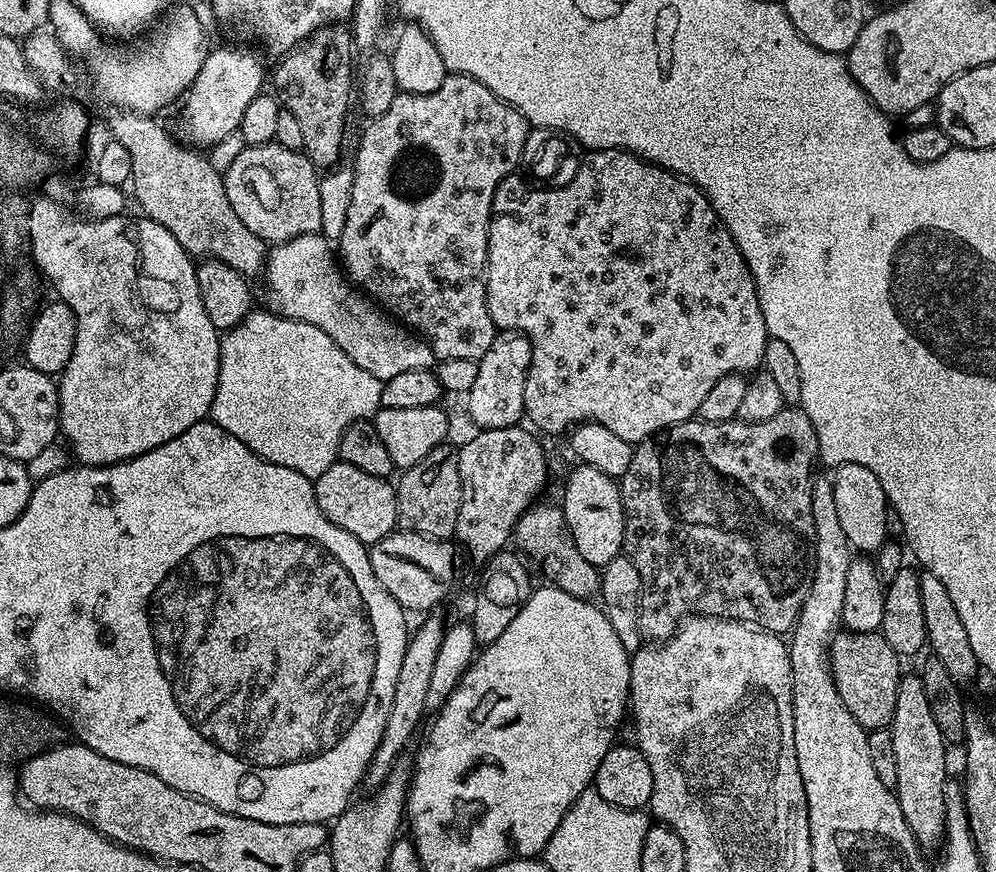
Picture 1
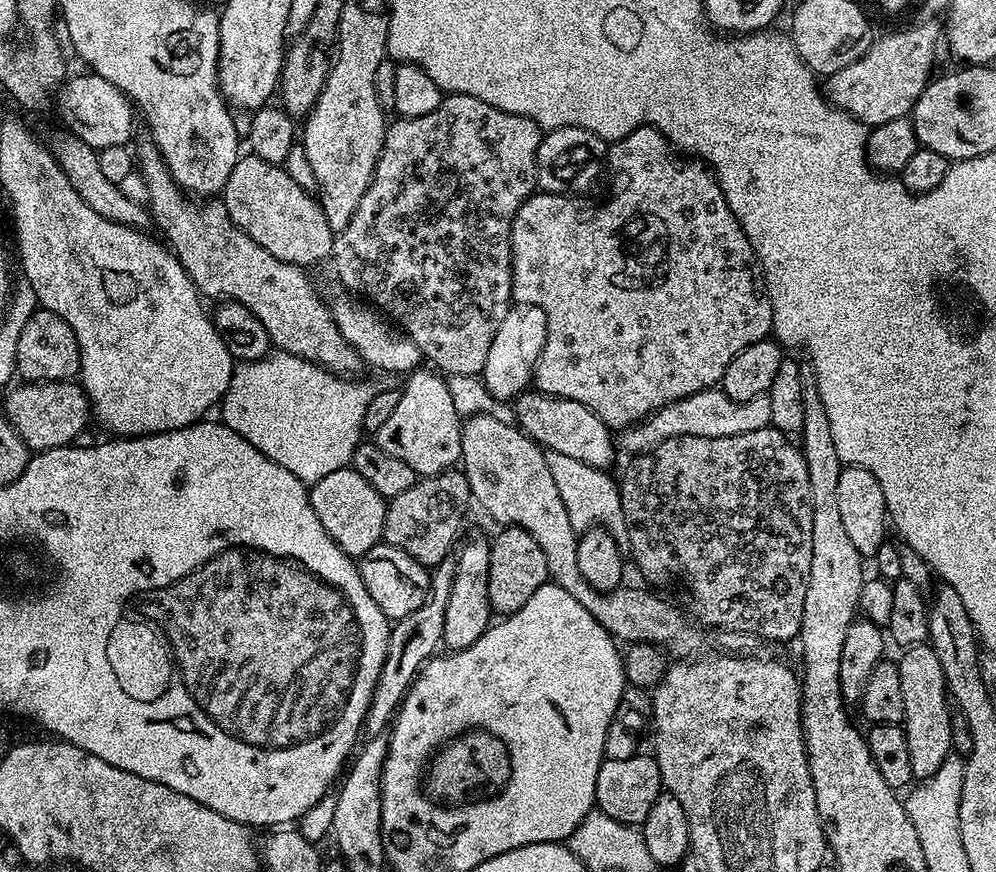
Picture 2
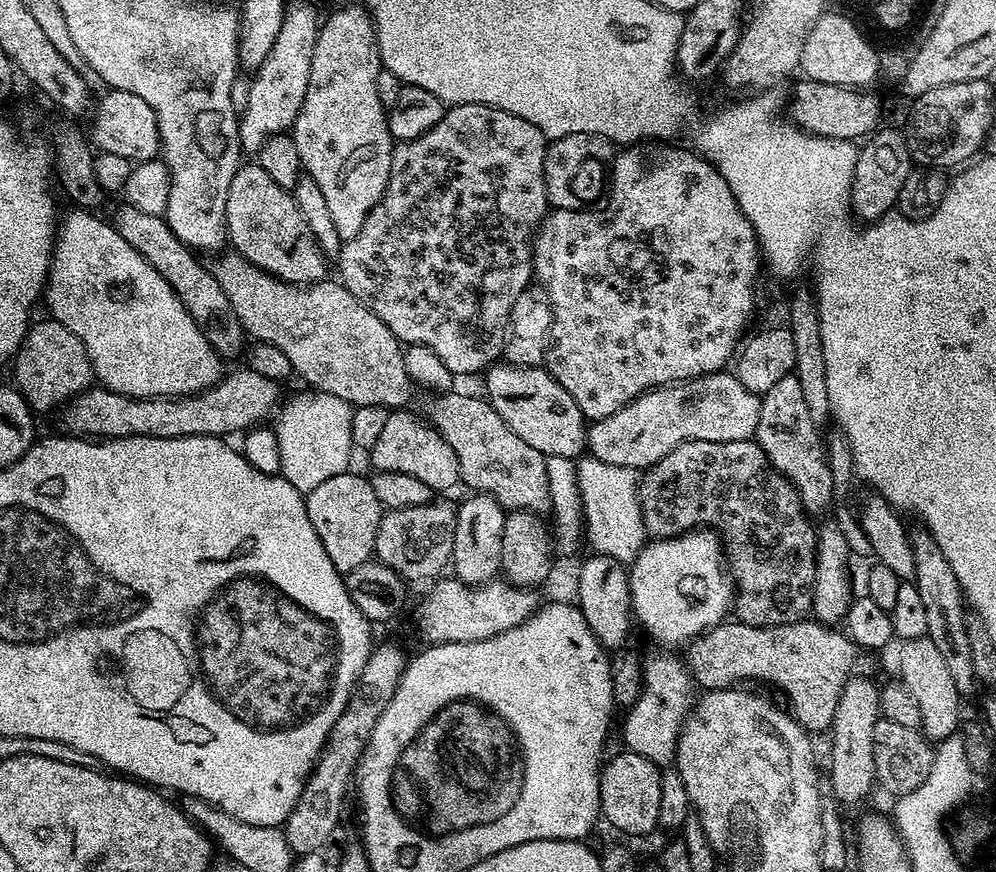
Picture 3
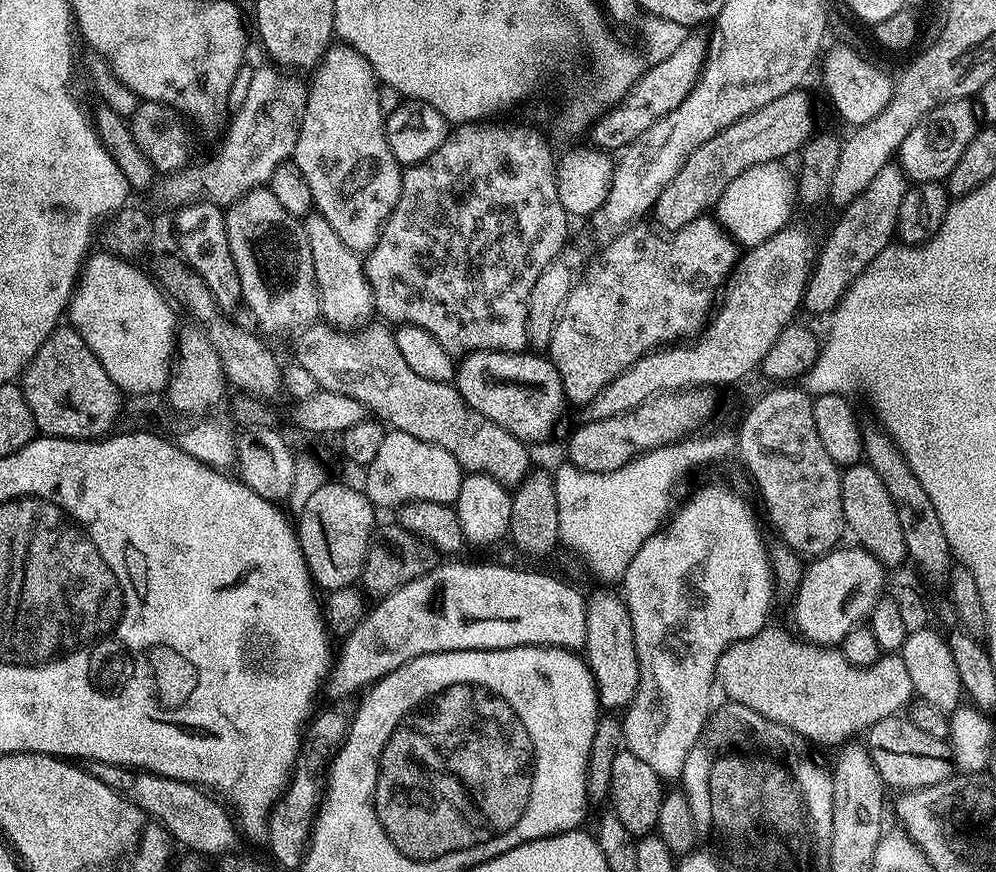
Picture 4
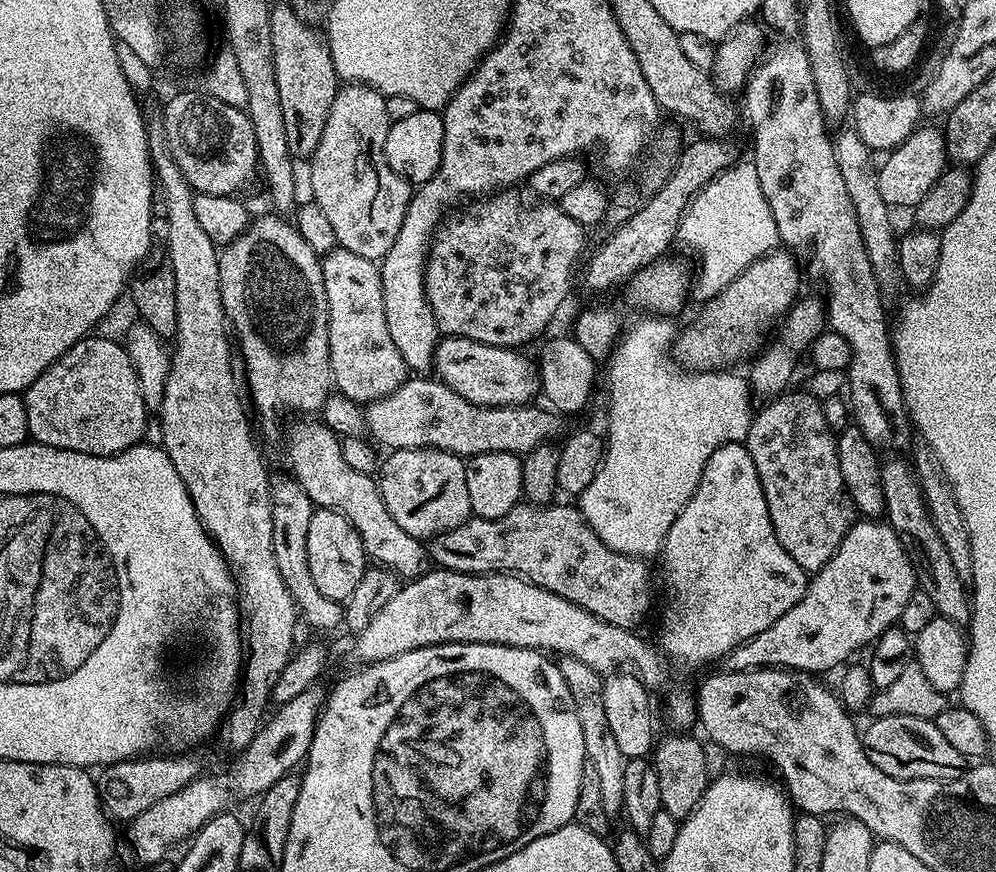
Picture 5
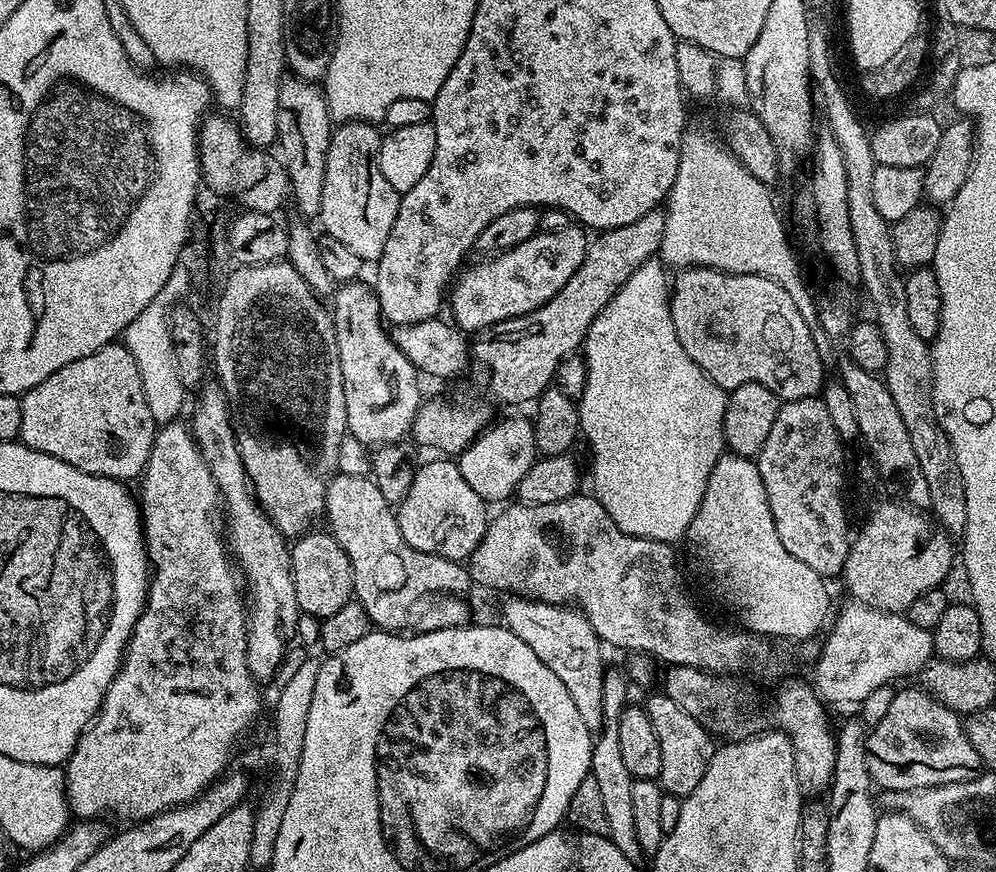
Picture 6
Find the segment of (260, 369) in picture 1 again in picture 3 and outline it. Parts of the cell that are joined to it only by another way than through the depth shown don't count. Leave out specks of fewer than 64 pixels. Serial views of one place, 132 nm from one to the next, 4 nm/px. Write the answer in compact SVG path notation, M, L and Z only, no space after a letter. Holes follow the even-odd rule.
M303 390L297 394L293 400L285 399L279 405L275 413L274 431L278 440L278 450L280 451L279 475L290 482L301 492L307 494L318 490L326 478L334 478L338 474L349 471L354 453L352 435L350 434L350 424L352 422L353 405L347 404L342 398L334 398L334 394L326 394L315 390Z

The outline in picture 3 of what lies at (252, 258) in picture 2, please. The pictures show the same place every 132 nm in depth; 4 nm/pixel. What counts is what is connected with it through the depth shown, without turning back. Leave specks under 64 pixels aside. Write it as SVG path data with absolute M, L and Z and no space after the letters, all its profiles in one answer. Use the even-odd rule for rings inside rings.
M239 254L231 255L232 256L221 255L219 257L221 260L218 261L216 265L211 265L210 271L213 278L218 282L218 286L222 286L222 294L226 294L226 298L230 302L234 314L240 319L240 325L253 341L278 346L278 350L282 350L282 354L286 354L286 358L290 358L290 366L292 367L293 373L295 373L297 377L300 375L301 378L308 383L305 385L307 385L309 389L325 392L326 394L334 394L334 398L342 398L347 404L351 404L356 408L361 408L362 406L382 406L389 410L404 410L409 407L408 399L412 396L414 385L412 379L406 374L404 354L400 341L396 339L396 335L386 326L386 322L382 322L382 318L375 316L365 304L358 302L358 298L354 298L354 294L350 294L350 290L346 290L343 283L337 282L335 279L332 281L331 278L325 278L311 286L287 284L285 280L271 276L271 274L262 271L258 266L254 266L245 256Z

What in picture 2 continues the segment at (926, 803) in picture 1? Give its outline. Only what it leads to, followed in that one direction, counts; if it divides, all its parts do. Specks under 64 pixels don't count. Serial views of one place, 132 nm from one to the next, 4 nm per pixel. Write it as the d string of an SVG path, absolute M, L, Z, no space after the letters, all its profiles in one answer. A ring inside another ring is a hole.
M931 643L914 644L905 647L903 652L904 657L898 660L904 703L902 727L906 734L906 746L910 750L912 775L923 778L933 776L953 751L950 697L946 678L942 674L942 662L938 662L938 654L934 654Z

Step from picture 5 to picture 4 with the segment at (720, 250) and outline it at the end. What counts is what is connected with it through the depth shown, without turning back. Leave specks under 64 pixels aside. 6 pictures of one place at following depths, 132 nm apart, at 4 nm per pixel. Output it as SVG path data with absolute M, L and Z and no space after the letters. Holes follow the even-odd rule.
M780 162L750 166L726 186L722 198L716 203L714 216L737 245L745 249L756 247L790 223L788 215L794 205L794 180L784 166Z

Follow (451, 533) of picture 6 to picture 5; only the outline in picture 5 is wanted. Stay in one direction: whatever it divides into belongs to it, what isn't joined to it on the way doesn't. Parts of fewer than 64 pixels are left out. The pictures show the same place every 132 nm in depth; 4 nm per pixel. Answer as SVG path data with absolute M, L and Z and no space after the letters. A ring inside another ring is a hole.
M398 448L387 455L378 469L382 502L386 502L390 518L406 534L417 538L439 536L472 515L470 493L466 491L465 461L461 457L437 448Z

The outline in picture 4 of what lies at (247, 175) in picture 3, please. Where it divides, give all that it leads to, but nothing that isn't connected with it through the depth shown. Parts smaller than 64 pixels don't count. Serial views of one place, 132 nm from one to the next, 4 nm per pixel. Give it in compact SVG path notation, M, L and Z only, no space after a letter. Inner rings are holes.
M268 186L256 188L241 200L235 200L227 209L224 221L230 238L230 254L234 254L234 266L238 266L238 282L242 282L242 304L256 319L255 327L265 337L292 336L299 328L313 327L321 319L320 291L314 278L314 262L310 258L310 242L306 242L303 223L283 208Z

